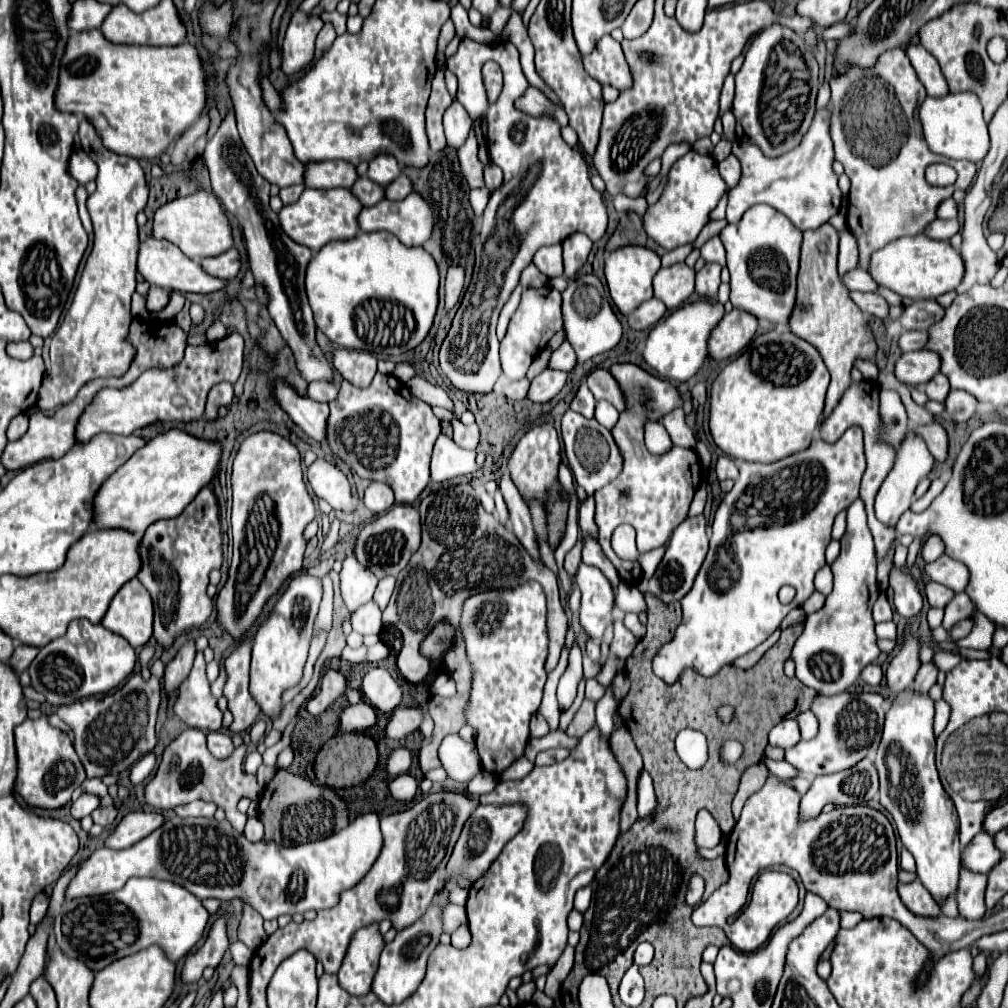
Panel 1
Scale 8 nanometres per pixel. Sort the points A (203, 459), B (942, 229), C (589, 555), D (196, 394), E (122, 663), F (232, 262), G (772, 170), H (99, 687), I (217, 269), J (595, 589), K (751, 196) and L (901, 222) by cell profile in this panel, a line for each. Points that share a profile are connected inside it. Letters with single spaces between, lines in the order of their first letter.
A
B
C
D
E H
F I
G K
J
L

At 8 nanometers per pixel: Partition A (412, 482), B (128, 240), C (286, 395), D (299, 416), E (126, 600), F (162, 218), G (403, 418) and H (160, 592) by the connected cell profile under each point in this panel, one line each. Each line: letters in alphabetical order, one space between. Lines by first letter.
A G
B
C D
E
F
H

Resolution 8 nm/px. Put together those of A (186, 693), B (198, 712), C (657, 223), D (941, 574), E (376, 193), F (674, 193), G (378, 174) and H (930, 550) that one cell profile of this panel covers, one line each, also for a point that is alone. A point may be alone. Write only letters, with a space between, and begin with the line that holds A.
A B
C F
D
E
G
H

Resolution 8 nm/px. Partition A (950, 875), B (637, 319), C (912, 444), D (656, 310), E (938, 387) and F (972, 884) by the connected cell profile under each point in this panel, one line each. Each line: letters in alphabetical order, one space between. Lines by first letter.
A
B D
C
E
F

